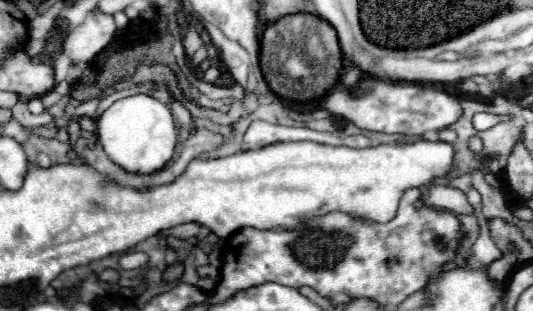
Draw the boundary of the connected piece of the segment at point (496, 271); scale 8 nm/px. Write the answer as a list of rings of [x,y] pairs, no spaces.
[[[514,252],[504,254],[500,260],[496,260],[496,262],[492,262],[488,266],[488,272],[486,272],[488,274],[488,280],[492,280],[492,282],[506,280],[506,276],[512,272],[514,264],[516,264],[516,254]]]

